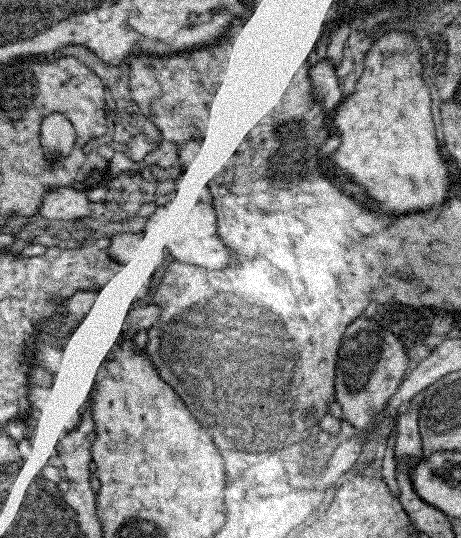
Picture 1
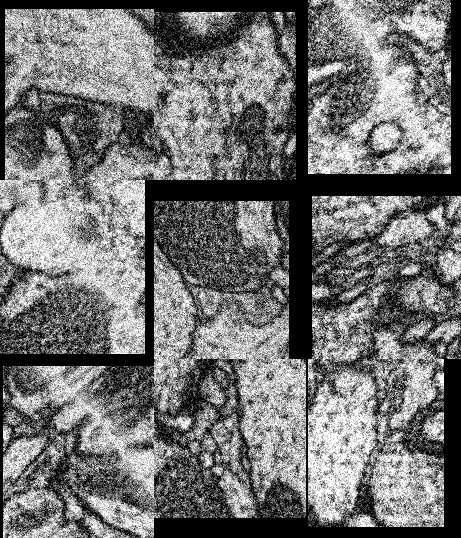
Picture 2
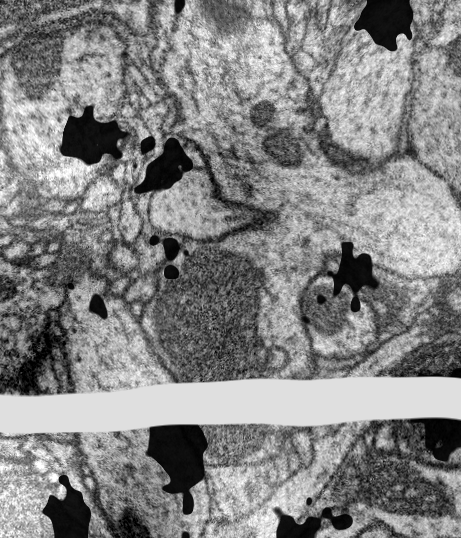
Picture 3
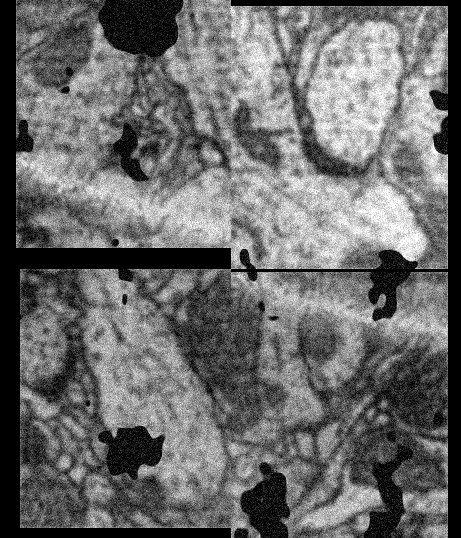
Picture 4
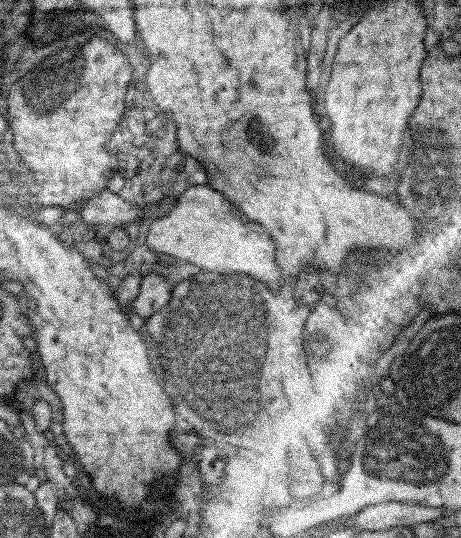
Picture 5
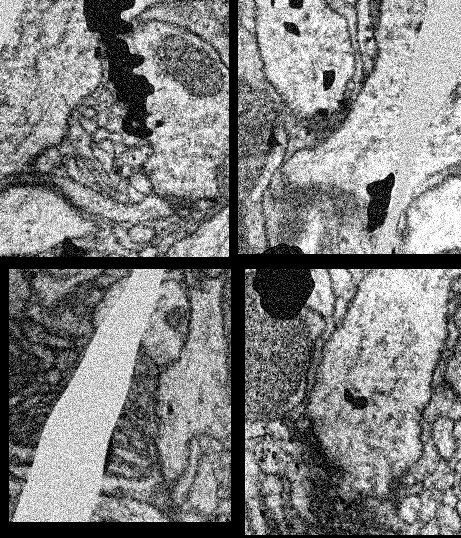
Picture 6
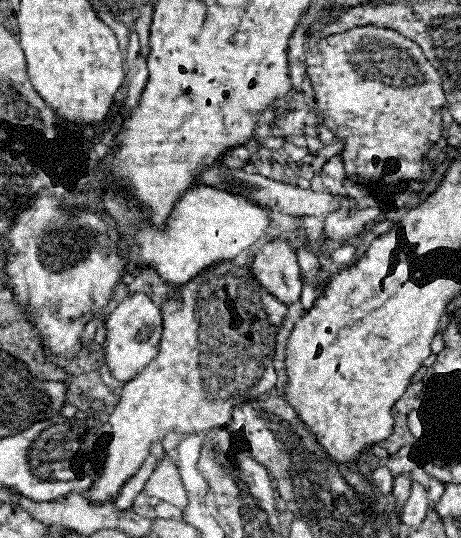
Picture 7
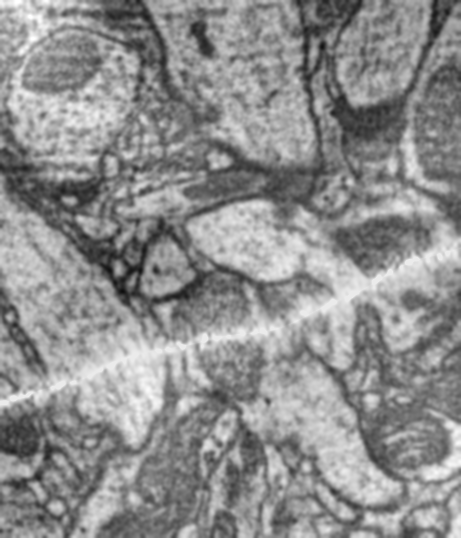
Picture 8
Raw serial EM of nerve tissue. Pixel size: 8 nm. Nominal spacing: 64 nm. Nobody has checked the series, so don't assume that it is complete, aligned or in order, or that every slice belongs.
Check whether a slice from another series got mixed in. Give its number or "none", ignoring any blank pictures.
none

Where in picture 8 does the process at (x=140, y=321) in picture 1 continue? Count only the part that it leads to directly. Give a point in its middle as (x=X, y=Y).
(x=166, y=270)

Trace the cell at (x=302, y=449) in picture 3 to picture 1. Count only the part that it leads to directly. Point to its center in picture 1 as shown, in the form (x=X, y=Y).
(x=332, y=425)

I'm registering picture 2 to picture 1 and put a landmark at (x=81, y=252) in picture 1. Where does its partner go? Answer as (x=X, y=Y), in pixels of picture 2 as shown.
(x=409, y=280)

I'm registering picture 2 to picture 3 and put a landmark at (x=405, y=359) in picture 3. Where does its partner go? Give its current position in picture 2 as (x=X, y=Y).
(x=95, y=378)

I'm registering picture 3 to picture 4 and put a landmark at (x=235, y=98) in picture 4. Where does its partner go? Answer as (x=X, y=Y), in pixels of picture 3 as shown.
(x=252, y=99)

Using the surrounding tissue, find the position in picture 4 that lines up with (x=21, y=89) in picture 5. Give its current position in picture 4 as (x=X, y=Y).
(x=31, y=55)

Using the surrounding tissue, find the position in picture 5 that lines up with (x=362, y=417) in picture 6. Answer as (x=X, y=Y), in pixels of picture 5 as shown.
(x=116, y=410)

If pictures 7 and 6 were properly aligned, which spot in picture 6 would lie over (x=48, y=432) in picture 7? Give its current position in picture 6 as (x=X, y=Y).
(x=32, y=395)

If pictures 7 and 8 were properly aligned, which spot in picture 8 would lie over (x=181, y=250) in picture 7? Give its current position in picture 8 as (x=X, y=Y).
(x=266, y=254)

